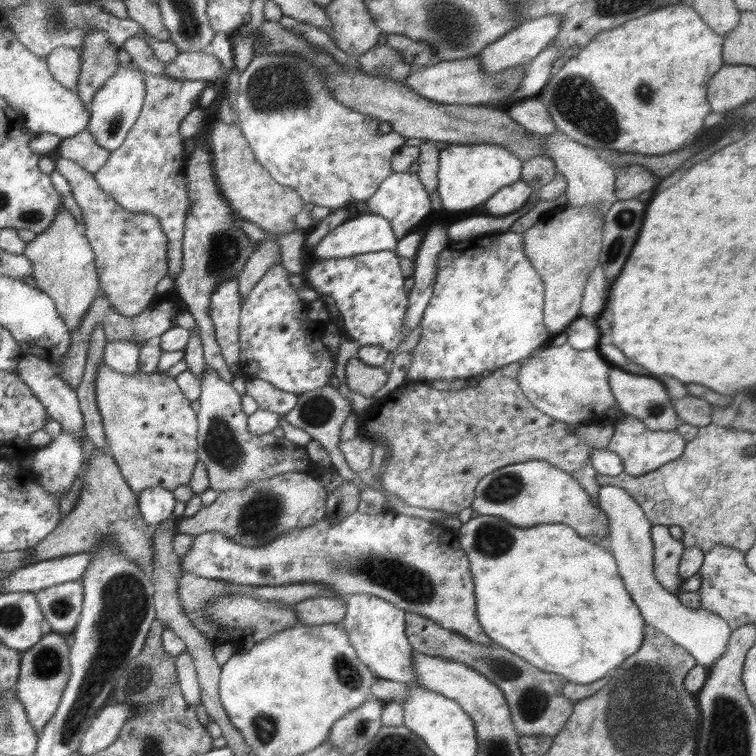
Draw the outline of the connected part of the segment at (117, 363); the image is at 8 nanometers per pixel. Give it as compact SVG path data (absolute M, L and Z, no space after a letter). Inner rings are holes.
M132 341L106 342L104 365L126 375L141 375L140 345Z

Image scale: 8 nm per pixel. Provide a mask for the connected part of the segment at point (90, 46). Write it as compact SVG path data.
M94 28L84 36L84 42L79 50L82 70L74 92L77 92L80 99L84 101L86 108L90 108L96 92L118 71L119 49L112 48L104 32Z

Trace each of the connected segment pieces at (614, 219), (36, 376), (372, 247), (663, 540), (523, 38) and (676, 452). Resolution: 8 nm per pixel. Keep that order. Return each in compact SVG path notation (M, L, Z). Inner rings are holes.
M637 198L616 201L605 214L599 262L609 284L628 260L644 222L646 204Z
M26 355L22 356L19 365L16 366L16 372L46 407L46 413L50 415L50 418L59 422L62 432L69 432L69 434L75 434L75 436L83 438L84 420L79 407L77 392L68 383L64 382L64 379L58 377L56 368L42 358Z
M378 214L357 215L339 223L314 247L316 260L350 258L379 250L395 250L392 223Z
M652 525L650 536L654 541L654 577L665 589L678 595L686 580L679 574L684 546L670 535L667 526Z
M556 14L540 16L540 18L520 24L520 26L508 31L508 33L482 49L474 57L480 60L480 70L484 70L488 74L500 74L500 72L504 72L508 68L523 66L533 58L536 58L544 48L549 46L550 41L560 33L560 27L562 27L562 16L556 16Z
M627 415L622 422L616 422L612 439L608 442L608 450L618 454L623 460L624 473L632 476L644 476L654 470L678 460L686 446L686 440L673 432L661 432L648 430L641 420Z

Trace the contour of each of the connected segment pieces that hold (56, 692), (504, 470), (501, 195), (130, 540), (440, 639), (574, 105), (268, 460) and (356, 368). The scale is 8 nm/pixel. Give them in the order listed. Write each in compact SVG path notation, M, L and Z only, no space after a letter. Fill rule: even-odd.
M47 630L40 642L36 642L31 649L24 651L24 670L20 670L16 695L26 709L28 721L38 733L58 710L64 688L70 680L69 647L65 638L65 634Z
M544 460L503 466L487 474L475 486L471 507L482 516L504 517L518 528L560 522L593 541L608 538L610 532L610 519L599 503L592 503L588 491L571 474Z
M520 180L514 184L498 189L498 192L484 202L484 208L490 216L502 217L522 208L534 189Z
M94 446L88 463L83 467L81 481L82 491L74 509L66 517L61 518L56 529L32 547L32 553L23 567L29 566L28 564L36 564L36 562L44 562L44 560L62 558L64 555L89 552L92 548L96 548L96 544L100 540L106 540L106 542L112 542L114 546L118 546L118 550L138 568L145 571L151 568L152 563L154 563L152 526L142 518L138 508L137 493L130 488L122 476L118 465L114 462L114 455L108 452L108 448L106 451L102 451Z
M405 613L405 633L416 653L460 662L480 672L492 684L498 686L507 700L514 729L520 736L548 735L554 738L574 710L576 702L562 694L565 683L562 676L536 668L524 658L497 643L484 645L474 642L456 631L442 627L440 623L428 617L414 613Z
M682 2L680 6L670 6L666 10L656 10L650 12L638 20L626 22L624 26L602 30L596 34L578 54L573 56L562 66L562 69L552 79L546 83L544 89L539 93L538 98L545 103L557 130L566 134L570 139L580 144L603 150L608 148L613 152L640 153L641 155L663 155L680 150L685 145L692 145L699 139L704 128L704 118L711 112L711 104L706 100L707 86L712 78L723 67L722 42L724 38L716 34L708 26L702 17L688 3Z
M208 366L202 376L197 414L197 457L208 471L209 488L219 493L244 490L248 484L268 480L283 473L305 472L310 457L305 446L296 445L285 437L268 433L259 436L247 430L248 415L242 411L241 396Z
M358 358L348 360L344 370L346 384L350 390L358 391L365 397L372 397L388 382L388 373L385 372L383 366L369 366Z

